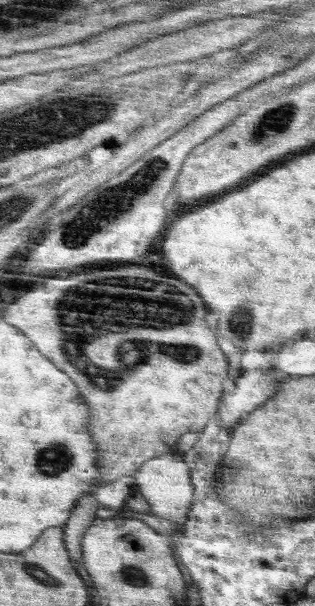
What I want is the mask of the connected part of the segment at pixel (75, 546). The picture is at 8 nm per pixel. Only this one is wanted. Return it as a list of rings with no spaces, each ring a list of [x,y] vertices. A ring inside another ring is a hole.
[[[85,494],[81,498],[79,506],[73,510],[71,521],[65,526],[65,540],[68,543],[69,552],[75,564],[85,565],[84,540],[93,524],[98,520],[97,510],[101,508],[99,500],[93,494]]]

